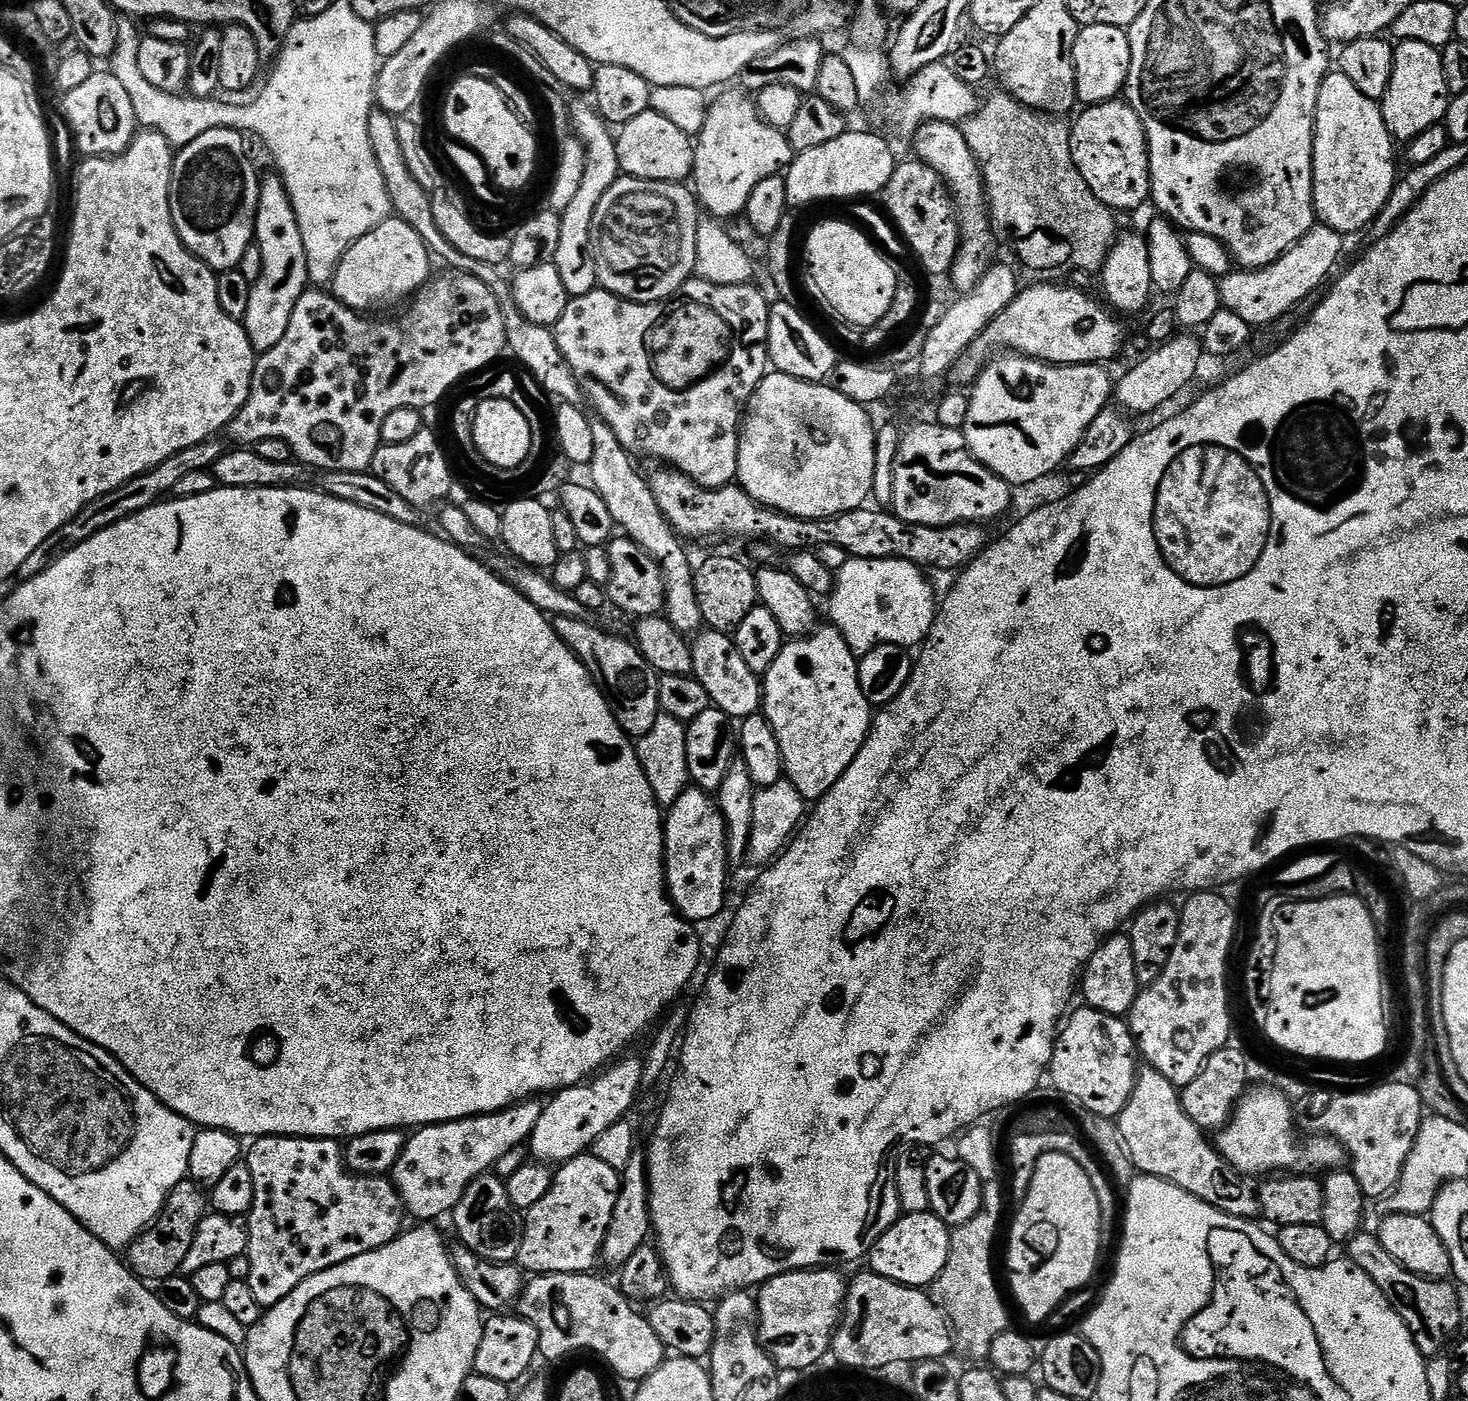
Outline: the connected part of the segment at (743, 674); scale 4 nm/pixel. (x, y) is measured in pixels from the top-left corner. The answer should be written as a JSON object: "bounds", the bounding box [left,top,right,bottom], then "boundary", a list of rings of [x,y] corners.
{"bounds":[690,631,761,722],"boundary":[[[701,631],[691,641],[690,647],[692,650],[691,675],[695,676],[698,682],[702,682],[702,686],[706,686],[706,694],[710,694],[715,707],[722,709],[726,715],[740,722],[761,711],[761,677],[754,670],[750,670],[750,666],[746,666],[742,654],[738,654],[735,639],[729,633]]]}

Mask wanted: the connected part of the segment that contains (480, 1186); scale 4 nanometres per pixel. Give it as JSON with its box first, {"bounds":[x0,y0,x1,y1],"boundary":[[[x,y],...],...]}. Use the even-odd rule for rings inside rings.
{"bounds":[450,1174,524,1264],"boundary":[[[495,1174],[478,1177],[468,1187],[462,1202],[450,1214],[450,1221],[456,1227],[459,1243],[473,1250],[479,1257],[486,1257],[496,1264],[513,1263],[521,1248],[524,1221],[521,1209],[514,1206],[508,1197],[508,1185]]]}

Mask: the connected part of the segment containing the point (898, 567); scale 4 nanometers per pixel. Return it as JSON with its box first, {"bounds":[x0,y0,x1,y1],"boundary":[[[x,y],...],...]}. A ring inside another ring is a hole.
{"bounds":[828,558,938,654],"boundary":[[[850,558],[846,562],[846,566],[842,566],[839,572],[834,576],[834,591],[831,593],[830,601],[832,605],[829,606],[828,612],[832,615],[830,620],[831,627],[837,628],[842,634],[842,638],[846,638],[846,642],[851,646],[853,652],[863,654],[874,650],[880,644],[897,644],[899,648],[906,648],[909,650],[915,649],[917,646],[923,645],[924,641],[928,639],[932,624],[936,621],[938,615],[938,596],[932,593],[932,588],[928,585],[928,580],[924,576],[925,573],[921,571],[917,565],[906,562],[905,560],[858,560]]]}

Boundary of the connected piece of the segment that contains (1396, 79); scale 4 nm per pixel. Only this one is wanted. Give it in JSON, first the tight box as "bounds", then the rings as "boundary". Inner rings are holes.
{"bounds":[1380,41,1450,142],"boundary":[[[1399,41],[1394,48],[1394,66],[1390,74],[1390,86],[1380,104],[1382,118],[1388,132],[1396,142],[1418,138],[1422,130],[1441,123],[1448,115],[1450,93],[1446,86],[1446,74],[1442,74],[1441,49],[1426,46],[1426,42]]]}

